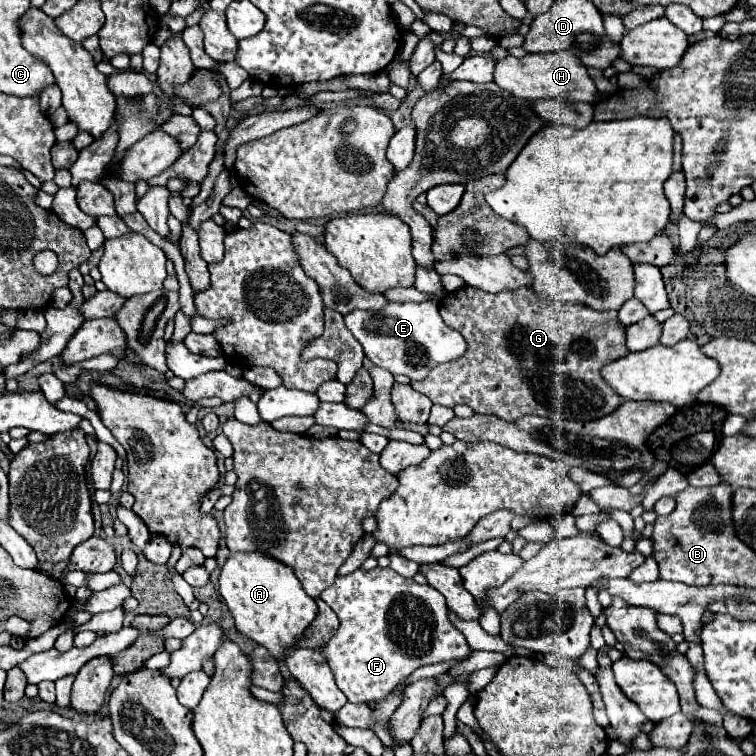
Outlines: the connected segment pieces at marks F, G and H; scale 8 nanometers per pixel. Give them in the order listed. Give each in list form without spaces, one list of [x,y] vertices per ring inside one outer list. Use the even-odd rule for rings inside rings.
[[[375,567],[371,571],[355,569],[349,575],[339,575],[335,583],[321,593],[321,599],[337,613],[339,628],[325,647],[325,657],[335,675],[337,687],[351,703],[369,703],[387,697],[401,679],[411,675],[423,665],[441,661],[463,661],[471,649],[463,633],[449,621],[445,597],[431,585],[419,585],[413,579],[405,579],[393,569]]]
[[[461,287],[439,301],[439,311],[443,321],[465,337],[467,351],[451,363],[433,367],[425,379],[411,383],[433,403],[467,405],[473,413],[497,415],[505,421],[517,421],[531,413],[549,419],[593,421],[621,405],[621,397],[599,375],[603,365],[629,353],[617,311],[597,313],[579,303],[549,301],[531,287],[495,295]],[[545,393],[555,397],[547,403]]]
[[[569,51],[545,53],[545,55],[527,53],[523,59],[515,59],[515,57],[507,55],[505,59],[497,61],[495,83],[499,87],[507,89],[509,93],[513,93],[515,97],[529,99],[529,101],[559,97],[559,101],[593,103],[597,99],[597,87],[595,87],[593,79],[589,77],[587,67],[581,65],[581,61],[577,61],[577,57],[573,57],[573,53],[569,53]]]

